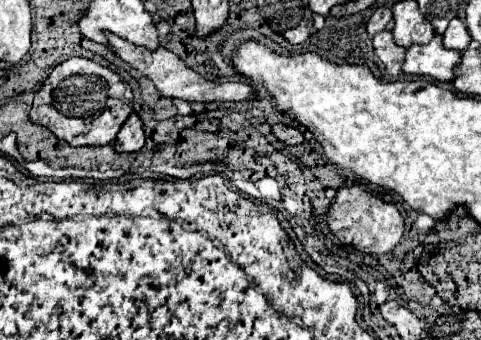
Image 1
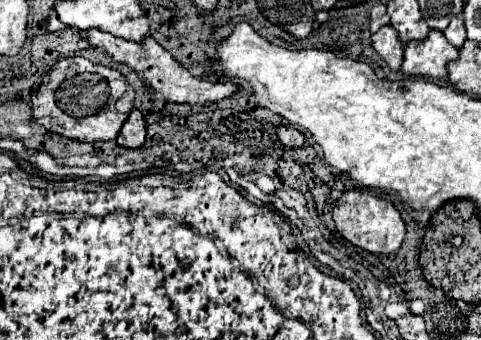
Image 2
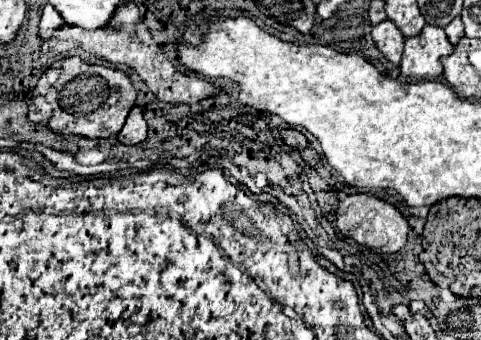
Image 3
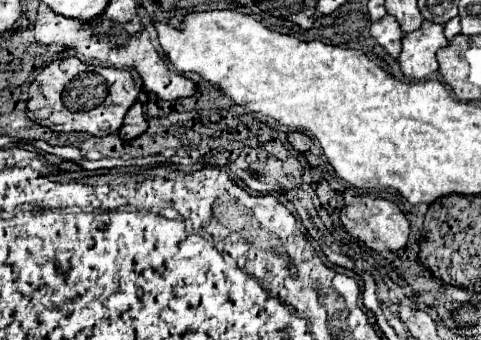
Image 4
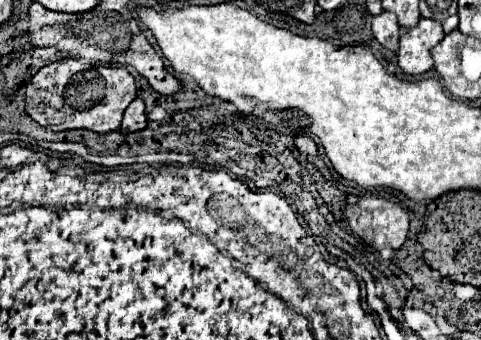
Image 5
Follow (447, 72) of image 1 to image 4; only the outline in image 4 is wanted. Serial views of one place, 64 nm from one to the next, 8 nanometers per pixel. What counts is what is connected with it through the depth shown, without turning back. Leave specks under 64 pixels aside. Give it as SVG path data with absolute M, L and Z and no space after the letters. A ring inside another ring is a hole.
M424 20L416 32L404 34L402 38L402 52L398 56L402 74L418 80L434 74L438 70L436 52L446 44L444 26Z

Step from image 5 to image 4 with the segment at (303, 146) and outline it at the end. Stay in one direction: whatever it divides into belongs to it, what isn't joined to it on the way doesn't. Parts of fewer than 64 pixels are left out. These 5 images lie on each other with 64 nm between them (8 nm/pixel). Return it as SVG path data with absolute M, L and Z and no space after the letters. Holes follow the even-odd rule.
M292 132L292 134L288 134L288 142L298 150L298 152L308 152L314 144L312 144L312 140L310 140L310 136L306 136L306 134L302 134L302 132Z

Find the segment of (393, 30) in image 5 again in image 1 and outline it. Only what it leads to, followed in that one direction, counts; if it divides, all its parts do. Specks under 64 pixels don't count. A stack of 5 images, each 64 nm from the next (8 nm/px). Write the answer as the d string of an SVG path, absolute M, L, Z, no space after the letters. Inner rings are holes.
M382 30L374 36L372 40L374 44L374 52L380 58L380 62L386 66L386 72L390 76L398 76L402 72L402 62L404 62L404 52L406 48L398 46L392 38L390 30Z

